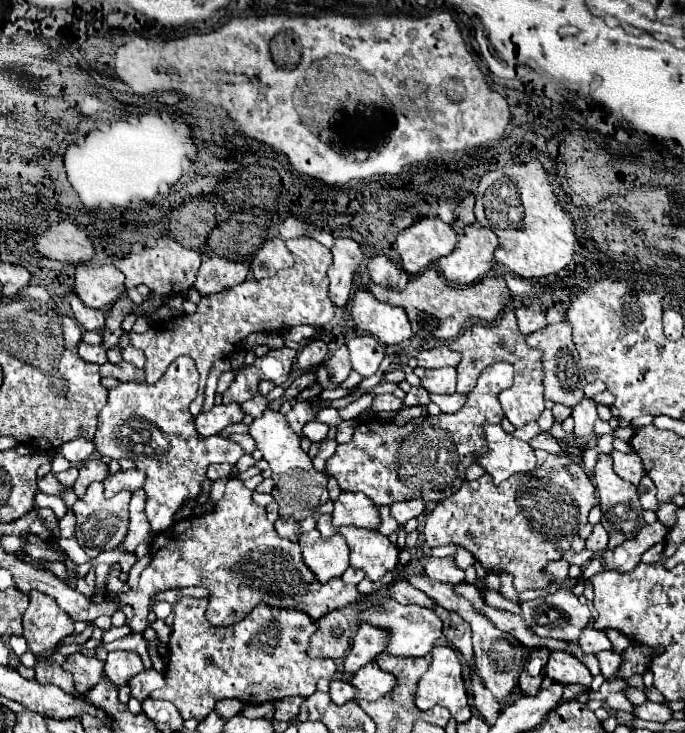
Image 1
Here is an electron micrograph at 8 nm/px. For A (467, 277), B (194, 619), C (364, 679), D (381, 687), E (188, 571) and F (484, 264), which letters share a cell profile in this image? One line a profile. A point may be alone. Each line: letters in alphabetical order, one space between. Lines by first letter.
A F
B
C D
E

